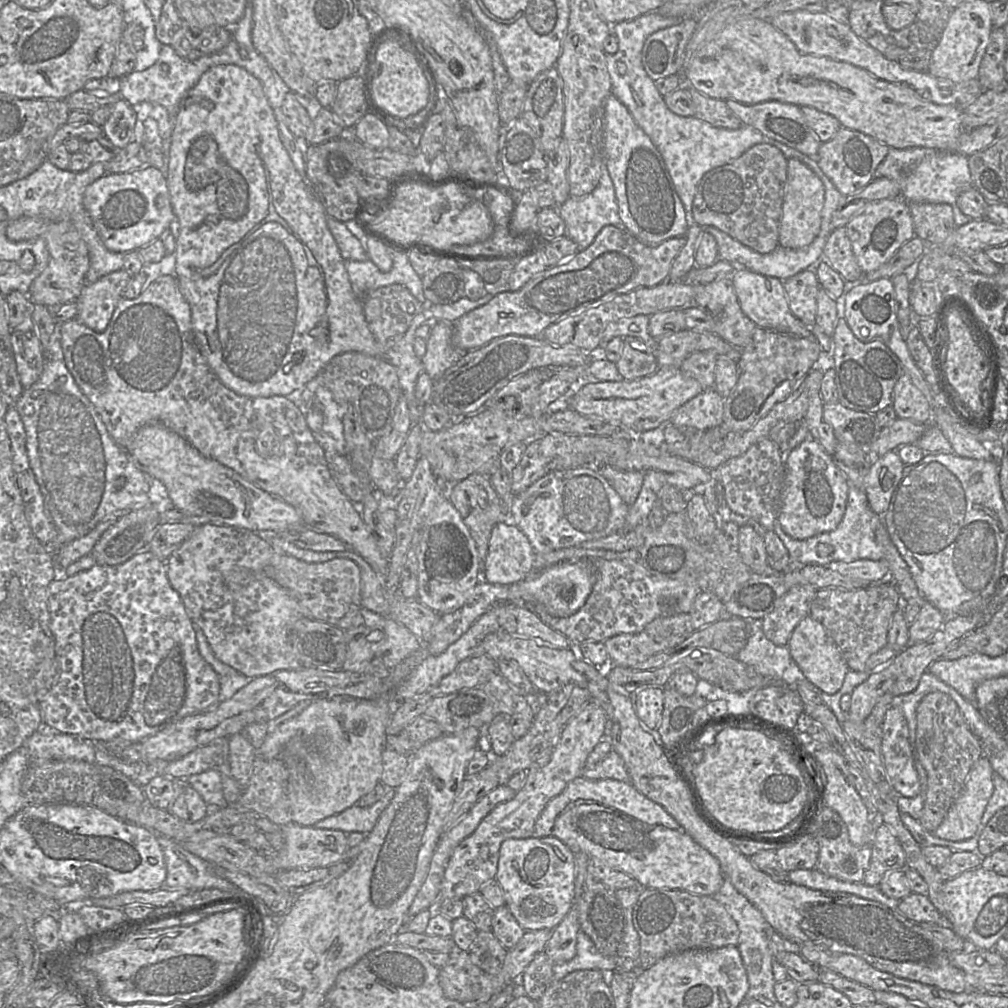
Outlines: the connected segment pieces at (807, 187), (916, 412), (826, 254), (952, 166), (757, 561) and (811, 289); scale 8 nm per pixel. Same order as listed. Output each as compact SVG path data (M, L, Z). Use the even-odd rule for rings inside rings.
M788 159L778 245L790 249L809 245L819 232L823 203L824 188L821 180L798 159Z
M904 373L894 386L891 406L898 418L920 423L931 422L931 406L907 373Z
M845 227L836 228L830 232L823 247L821 260L826 261L845 282L858 280L863 275L852 252Z
M889 148L884 160L877 166L874 179L887 178L899 184L899 197L906 202L950 205L957 227L971 221L957 206L960 193L974 187L968 167L968 156L957 152L944 152L931 148Z
M751 526L739 527L737 550L743 562L755 573L778 573L770 569L763 537Z
M814 269L803 270L784 280L783 287L792 314L806 326L814 323L820 287Z

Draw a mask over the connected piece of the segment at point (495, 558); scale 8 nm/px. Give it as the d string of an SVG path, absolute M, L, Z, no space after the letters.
M509 520L498 523L491 531L482 580L509 585L525 579L534 570L535 554L519 527Z

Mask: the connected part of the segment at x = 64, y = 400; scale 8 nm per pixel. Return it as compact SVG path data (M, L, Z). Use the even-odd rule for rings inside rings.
M55 329L51 335L47 347L47 359L43 368L43 371L38 380L32 384L29 388L25 389L21 396L14 403L13 407L20 415L21 421L24 425L26 433L26 449L29 458L30 467L35 475L35 478L40 486L41 492L44 496L45 507L55 525L57 535L50 543L45 544L47 546L47 552L53 556L60 550L61 547L70 543L71 541L78 539L97 526L100 522L107 518L117 518L122 513L136 509L142 506L151 505L150 490L152 478L133 460L129 453L119 446L108 433L105 424L97 413L94 405L90 400L80 391L79 387L75 383L72 375L68 371L63 357L61 349L61 334L59 329Z

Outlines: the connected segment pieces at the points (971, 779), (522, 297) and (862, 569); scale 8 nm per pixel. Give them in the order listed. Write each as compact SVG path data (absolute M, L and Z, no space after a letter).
M982 756L972 766L964 787L934 830L934 835L949 841L964 841L974 837L983 813L994 792L994 772L990 761Z
M614 225L604 226L594 241L584 250L555 266L533 276L518 291L506 291L497 294L487 304L478 307L454 322L452 344L461 351L470 351L483 346L491 340L505 335L540 337L552 324L569 316L577 315L589 308L597 307L612 300L617 295L632 290L655 286L667 281L671 265L681 248L685 245L685 236L677 236L663 241L657 246L649 246L640 242L635 236Z
M860 559L852 562L833 561L826 567L843 576L867 580L869 582L878 581L890 575L889 564L885 559L876 561Z

